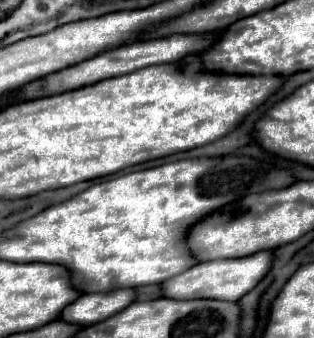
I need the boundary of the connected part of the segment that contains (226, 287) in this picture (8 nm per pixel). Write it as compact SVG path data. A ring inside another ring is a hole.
M272 250L256 252L254 256L246 256L246 258L212 260L212 262L194 264L194 268L188 268L186 272L162 282L162 296L170 300L206 298L206 300L234 300L236 302L266 276L266 272L270 270L270 264L272 264Z

